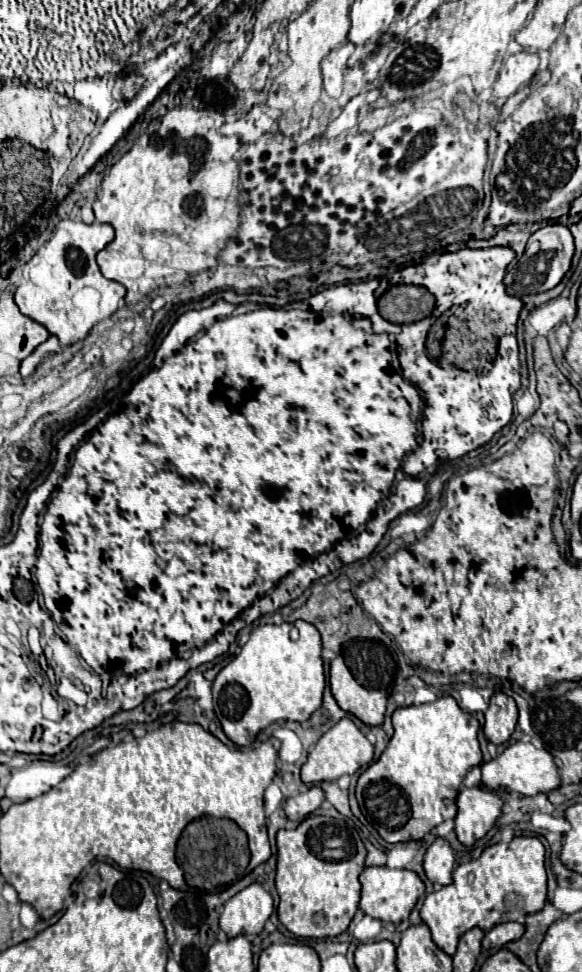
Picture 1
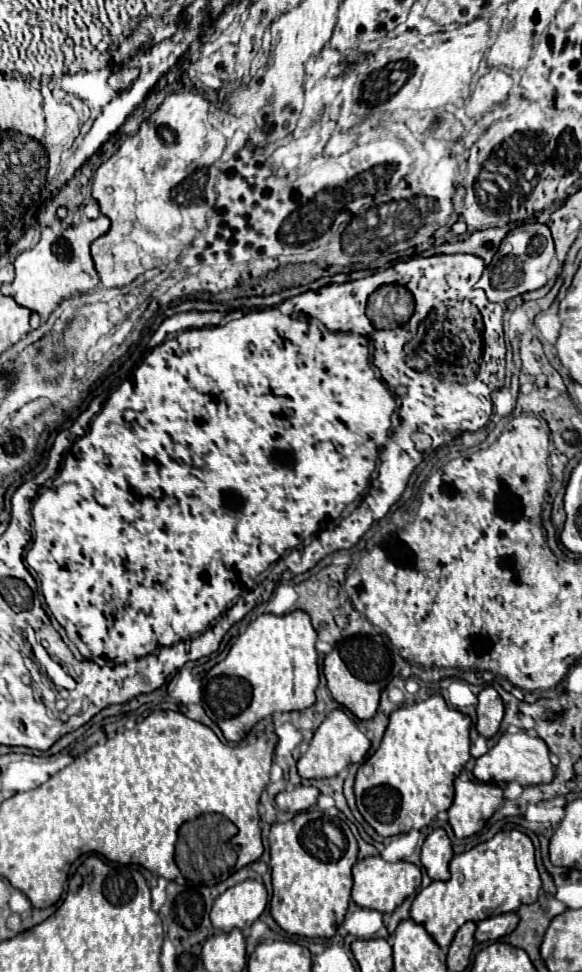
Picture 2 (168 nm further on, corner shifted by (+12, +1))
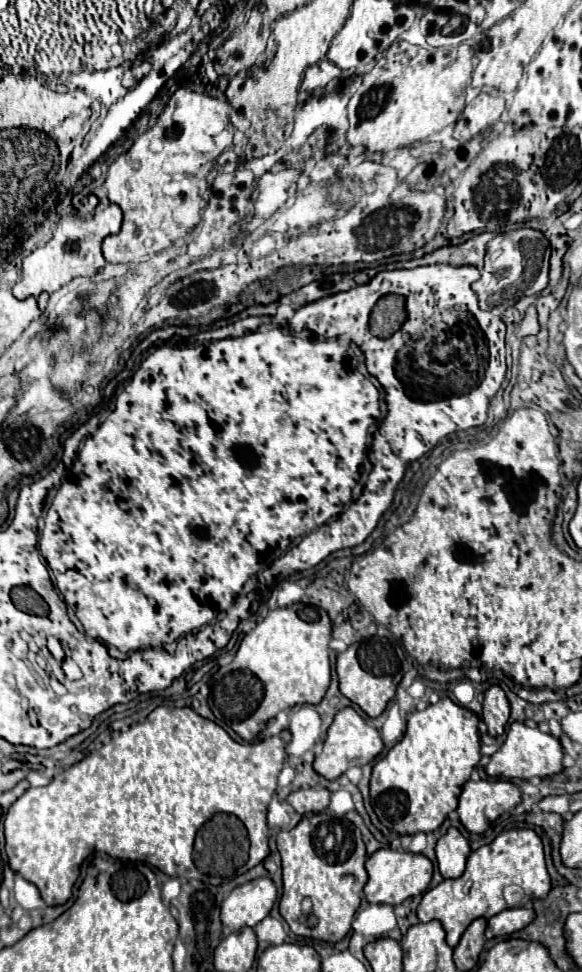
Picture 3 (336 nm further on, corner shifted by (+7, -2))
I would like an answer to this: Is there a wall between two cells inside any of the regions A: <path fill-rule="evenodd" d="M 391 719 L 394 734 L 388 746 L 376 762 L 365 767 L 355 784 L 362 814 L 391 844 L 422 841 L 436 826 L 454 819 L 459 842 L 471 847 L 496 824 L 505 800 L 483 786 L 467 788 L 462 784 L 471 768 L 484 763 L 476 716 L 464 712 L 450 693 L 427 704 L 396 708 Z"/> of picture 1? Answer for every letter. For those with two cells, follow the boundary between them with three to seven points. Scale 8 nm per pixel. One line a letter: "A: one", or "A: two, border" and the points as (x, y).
A: two, border (463, 786), (455, 798), (456, 813), (454, 819)

